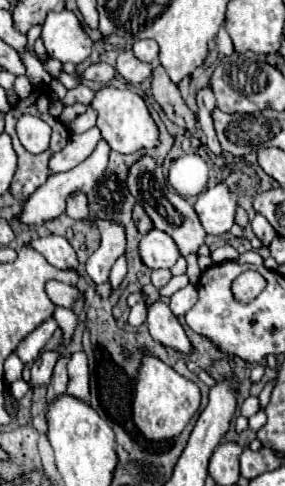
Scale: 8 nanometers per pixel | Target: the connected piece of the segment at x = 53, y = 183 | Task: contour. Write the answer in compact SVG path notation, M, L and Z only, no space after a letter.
M102 139L102 141L96 145L96 149L90 153L90 157L86 157L86 159L84 159L80 165L76 165L72 171L68 171L68 173L58 173L58 175L48 177L48 181L46 181L42 187L38 187L38 189L34 191L34 195L26 201L24 211L22 211L22 223L26 223L26 225L42 225L44 221L50 221L50 219L56 219L58 215L62 215L62 213L64 213L64 201L66 201L66 197L68 197L70 193L76 193L76 191L88 193L88 191L96 185L98 177L104 173L106 165L108 165L108 155L110 155L110 145Z

